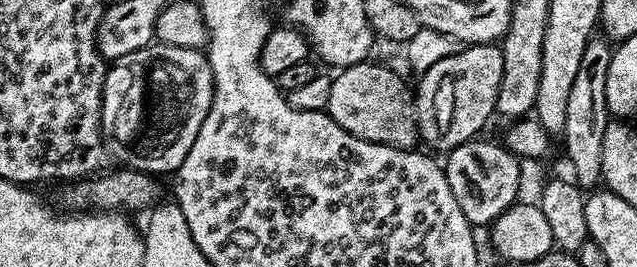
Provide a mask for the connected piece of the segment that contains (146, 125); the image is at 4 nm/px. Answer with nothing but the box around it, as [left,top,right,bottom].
[102,42,214,172]

